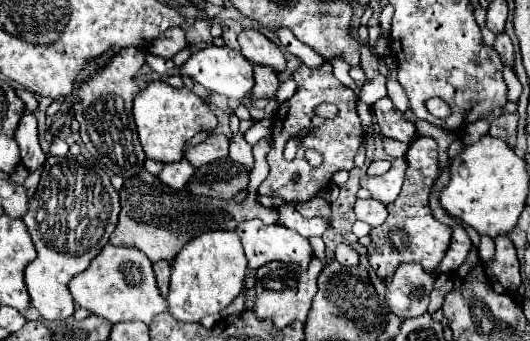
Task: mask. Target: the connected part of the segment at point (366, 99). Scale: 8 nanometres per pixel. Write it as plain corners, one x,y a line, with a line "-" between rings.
379,74
372,82
366,83
360,89
360,101
367,104
369,107
373,106
377,100
387,95
386,78

